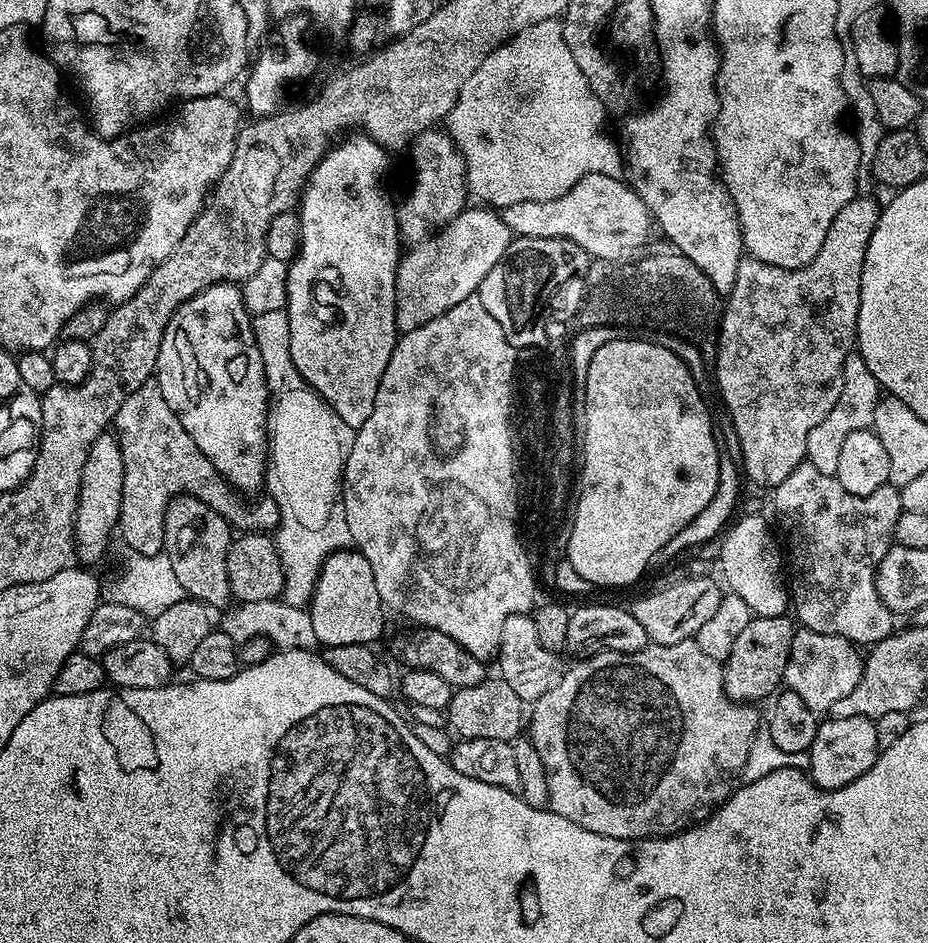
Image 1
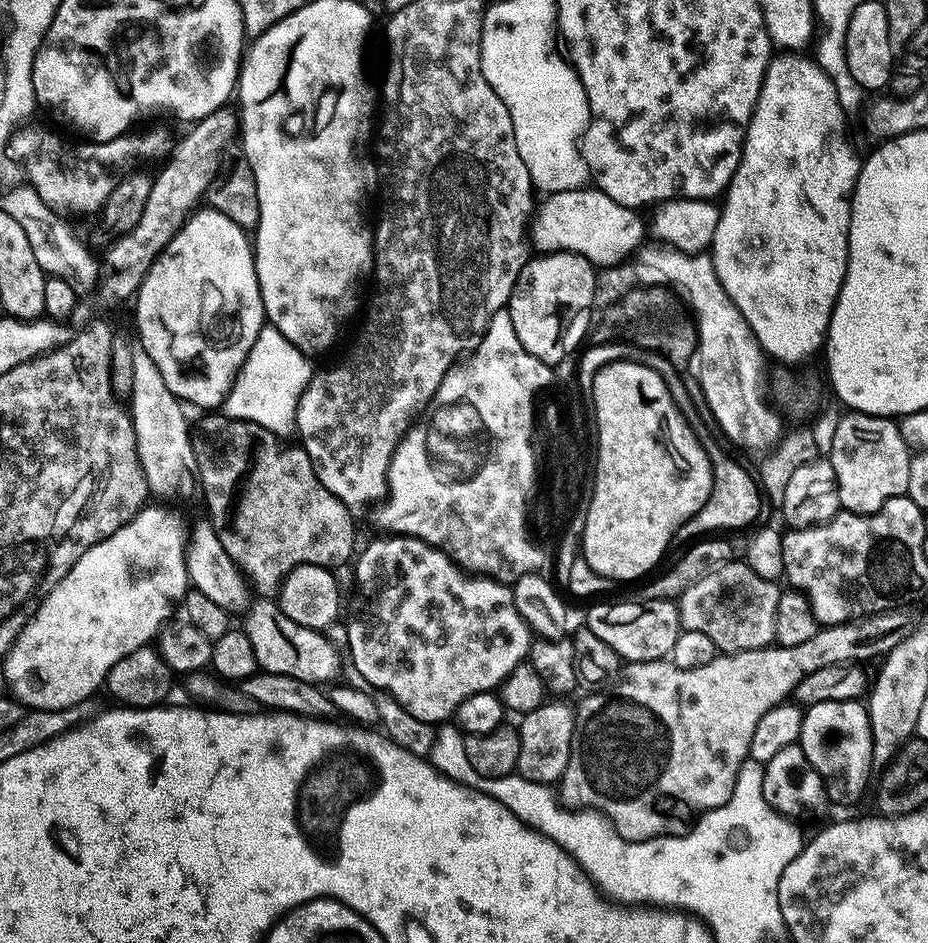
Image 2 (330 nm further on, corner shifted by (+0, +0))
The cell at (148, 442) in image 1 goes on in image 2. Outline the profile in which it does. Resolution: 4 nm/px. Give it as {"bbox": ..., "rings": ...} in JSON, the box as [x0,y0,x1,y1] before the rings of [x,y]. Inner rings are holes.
{"bbox":[192,414,358,597],"rings":[[[226,414],[205,416],[208,417],[197,428],[195,425],[192,438],[198,480],[201,485],[209,484],[221,492],[212,492],[208,496],[208,508],[214,515],[226,515],[232,504],[232,532],[221,531],[220,541],[257,597],[275,597],[290,572],[303,564],[336,570],[339,564],[346,563],[348,559],[349,563],[353,559],[358,548],[356,528],[352,525],[353,513],[338,498],[334,498],[326,486],[322,486],[316,466],[303,446],[291,448],[288,442],[282,442],[281,437],[249,420],[231,420]],[[239,484],[240,489],[231,500],[228,495]]]}

